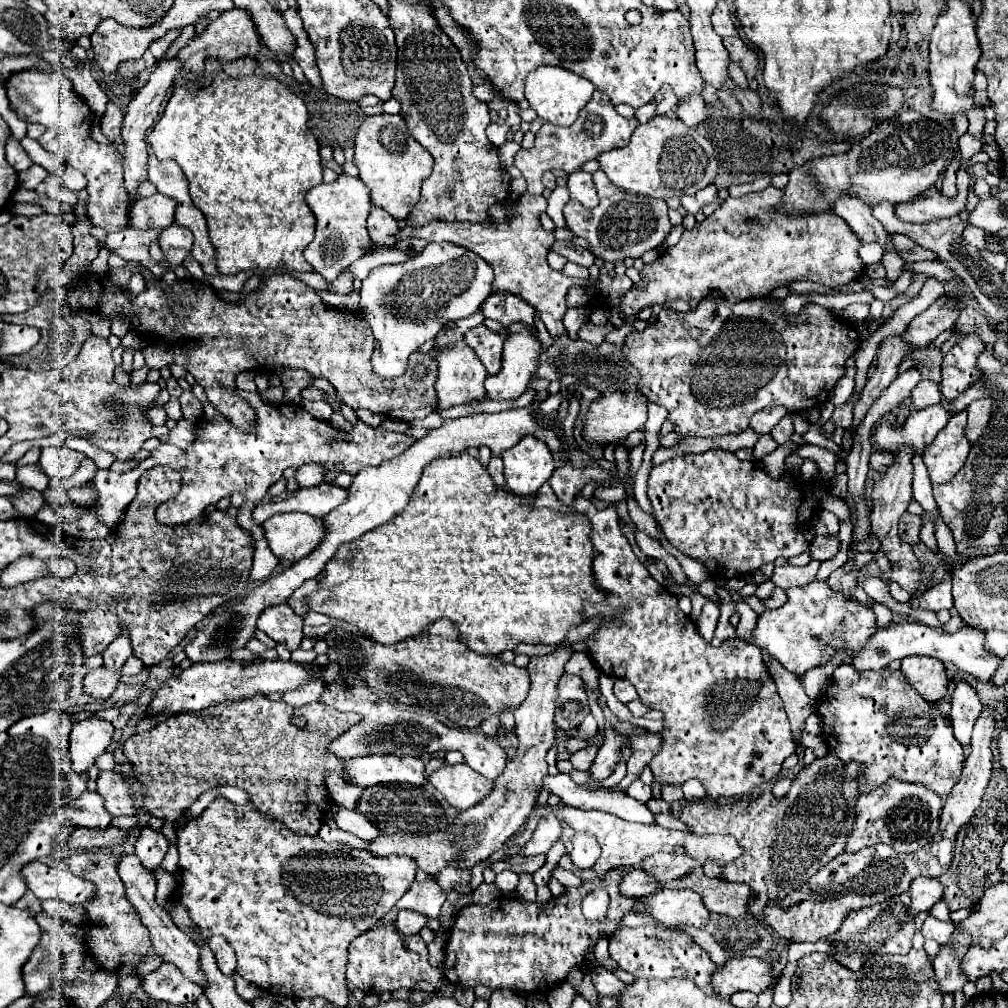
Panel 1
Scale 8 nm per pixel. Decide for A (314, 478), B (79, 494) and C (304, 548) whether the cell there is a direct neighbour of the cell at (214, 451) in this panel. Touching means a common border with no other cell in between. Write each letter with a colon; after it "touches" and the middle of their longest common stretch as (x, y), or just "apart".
A: touches (313, 463)
B: touches (96, 494)
C: touches (267, 544)

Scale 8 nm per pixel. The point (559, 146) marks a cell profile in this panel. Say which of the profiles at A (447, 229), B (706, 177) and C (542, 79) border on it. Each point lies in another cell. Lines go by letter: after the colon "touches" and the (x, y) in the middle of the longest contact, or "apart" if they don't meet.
A: touches (532, 194)
B: touches (620, 146)
C: touches (577, 115)

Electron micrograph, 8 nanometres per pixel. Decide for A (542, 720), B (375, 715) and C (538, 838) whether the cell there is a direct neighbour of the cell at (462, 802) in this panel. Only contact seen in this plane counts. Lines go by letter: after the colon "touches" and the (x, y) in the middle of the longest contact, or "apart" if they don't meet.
A: touches (481, 801)
B: touches (478, 772)
C: apart

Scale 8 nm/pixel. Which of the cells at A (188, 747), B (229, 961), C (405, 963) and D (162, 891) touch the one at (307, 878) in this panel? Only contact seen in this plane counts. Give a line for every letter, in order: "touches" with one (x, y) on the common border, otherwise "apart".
A: touches (290, 828)
B: touches (229, 944)
C: touches (348, 954)
D: touches (171, 895)

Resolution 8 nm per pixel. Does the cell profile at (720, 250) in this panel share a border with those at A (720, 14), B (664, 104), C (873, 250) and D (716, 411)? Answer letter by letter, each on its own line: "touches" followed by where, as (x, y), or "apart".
A: apart
B: apart
C: touches (859, 256)
D: touches (729, 301)

